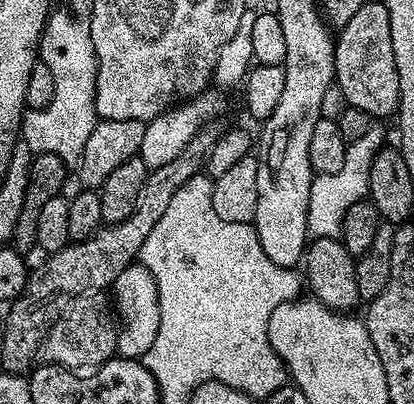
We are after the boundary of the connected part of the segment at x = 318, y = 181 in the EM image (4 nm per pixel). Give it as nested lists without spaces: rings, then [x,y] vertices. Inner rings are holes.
[[[372,125],[364,137],[347,143],[344,153],[344,166],[331,175],[320,175],[312,181],[312,197],[308,197],[308,232],[315,239],[336,239],[341,236],[344,213],[356,205],[356,201],[367,198],[370,193],[372,161],[387,142],[386,135]]]

